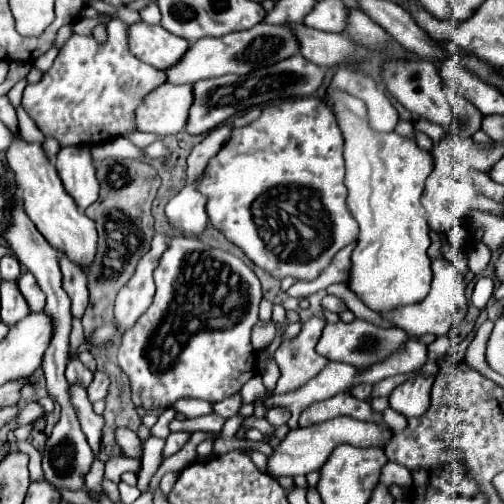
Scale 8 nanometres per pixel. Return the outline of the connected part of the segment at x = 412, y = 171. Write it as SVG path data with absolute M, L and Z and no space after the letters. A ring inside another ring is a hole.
M331 89L327 93L327 101L331 103L335 119L345 137L345 163L347 163L345 185L349 189L347 209L351 217L359 223L357 245L351 253L347 287L361 299L361 303L365 303L375 313L389 313L397 307L419 303L421 299L427 297L431 285L431 269L429 269L431 259L427 257L427 249L431 245L429 225L427 213L419 199L425 189L425 181L433 171L433 157L429 151L419 149L413 139L405 139L395 131L391 133L373 131L367 121L367 107L361 99Z

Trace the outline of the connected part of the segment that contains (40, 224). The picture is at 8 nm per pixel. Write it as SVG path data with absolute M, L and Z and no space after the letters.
M19 131L13 133L13 137L15 139L9 145L9 149L5 151L5 157L7 157L7 167L15 173L15 181L21 191L25 213L35 223L39 233L53 247L57 247L61 253L67 253L69 259L77 261L79 265L87 267L89 261L93 259L93 253L97 247L97 229L95 229L93 221L85 213L79 211L73 197L65 191L53 161L47 159L47 153L43 151L43 145L23 141Z

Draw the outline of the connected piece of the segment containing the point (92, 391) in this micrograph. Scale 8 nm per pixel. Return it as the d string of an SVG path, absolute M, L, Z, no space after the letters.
M95 373L91 385L87 387L87 395L89 395L89 401L99 401L99 399L105 399L105 393L109 389L109 377L105 377L105 373Z

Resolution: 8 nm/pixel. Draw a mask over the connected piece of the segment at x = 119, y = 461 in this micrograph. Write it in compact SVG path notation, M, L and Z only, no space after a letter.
M111 457L105 461L105 477L109 477L113 483L119 483L121 473L125 471L133 471L139 469L141 463L137 459L129 459L129 457Z

